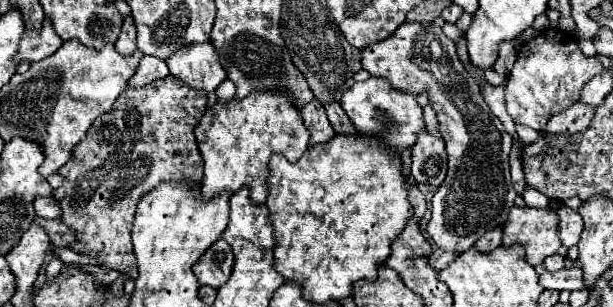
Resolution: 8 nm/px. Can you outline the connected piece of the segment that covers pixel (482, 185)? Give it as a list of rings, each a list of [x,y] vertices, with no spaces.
[[[405,22],[391,38],[367,46],[361,52],[361,64],[371,76],[389,80],[389,86],[399,92],[407,92],[415,96],[419,96],[421,92],[427,92],[429,106],[437,112],[439,134],[445,138],[445,144],[447,144],[449,172],[445,182],[439,186],[437,194],[431,200],[433,212],[425,230],[433,238],[439,250],[445,250],[445,252],[469,250],[487,230],[501,226],[507,220],[513,200],[517,198],[517,192],[511,184],[511,174],[509,174],[509,152],[511,152],[513,138],[503,130],[501,120],[495,114],[491,114],[479,90],[479,82],[475,78],[471,82],[471,74],[461,64],[455,52],[453,40],[447,38],[439,26],[435,28],[435,26],[417,24],[417,22]]]

